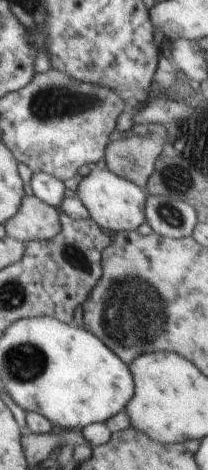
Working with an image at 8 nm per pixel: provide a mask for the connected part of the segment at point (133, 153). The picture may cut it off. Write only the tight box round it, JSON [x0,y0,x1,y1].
[104,133,161,189]

